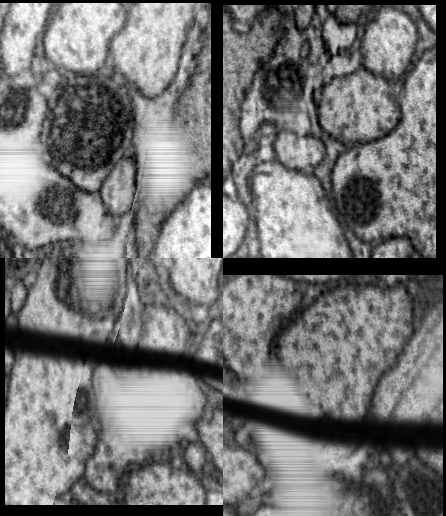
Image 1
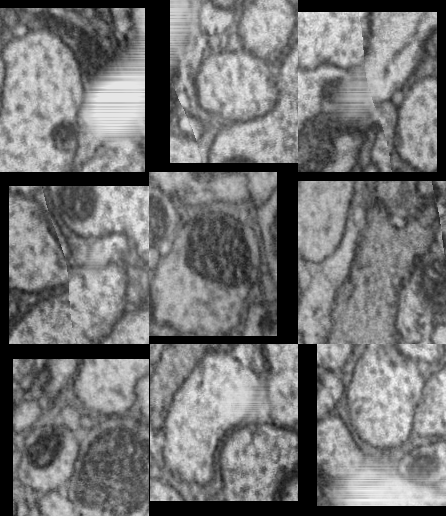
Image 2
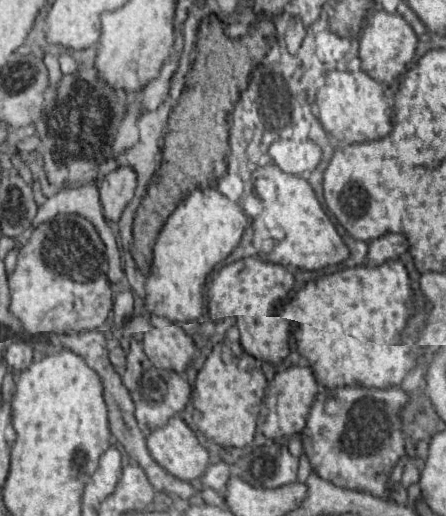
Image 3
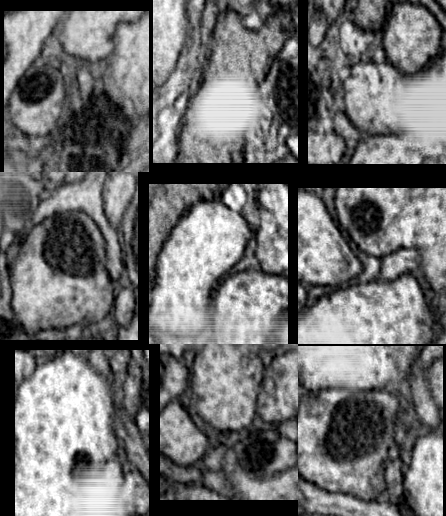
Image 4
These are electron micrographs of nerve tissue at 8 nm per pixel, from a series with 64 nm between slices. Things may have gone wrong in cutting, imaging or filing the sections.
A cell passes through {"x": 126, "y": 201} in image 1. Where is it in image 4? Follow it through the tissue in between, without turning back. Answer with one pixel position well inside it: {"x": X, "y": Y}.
{"x": 120, "y": 188}

